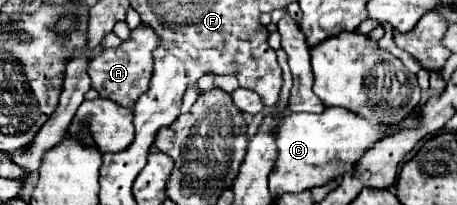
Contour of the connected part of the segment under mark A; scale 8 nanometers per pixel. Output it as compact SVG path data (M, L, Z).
M140 24L132 30L130 40L124 40L120 48L108 48L102 56L90 62L88 74L92 78L92 88L100 92L100 98L110 98L126 108L134 108L140 94L148 90L152 78L152 50L158 46L158 36L146 26Z

